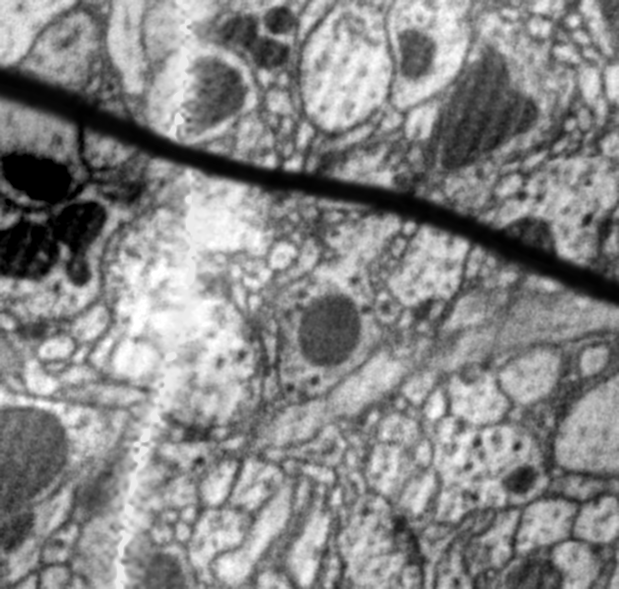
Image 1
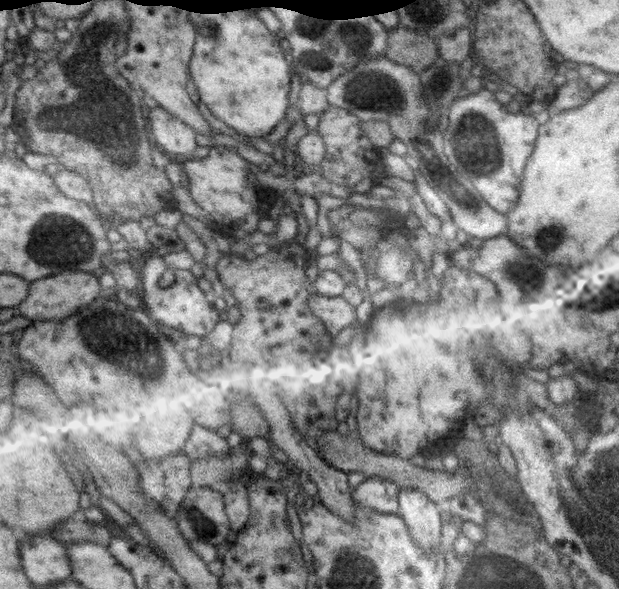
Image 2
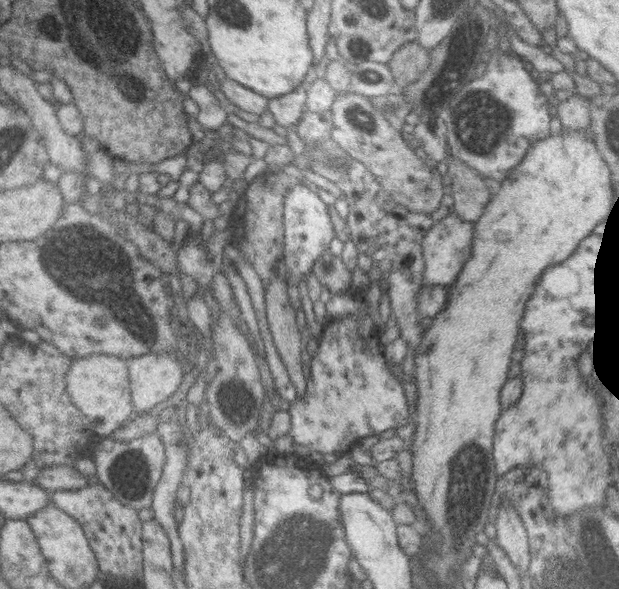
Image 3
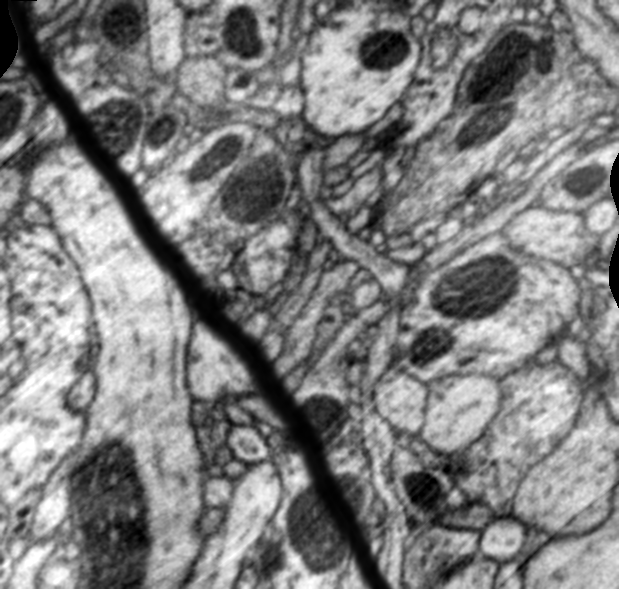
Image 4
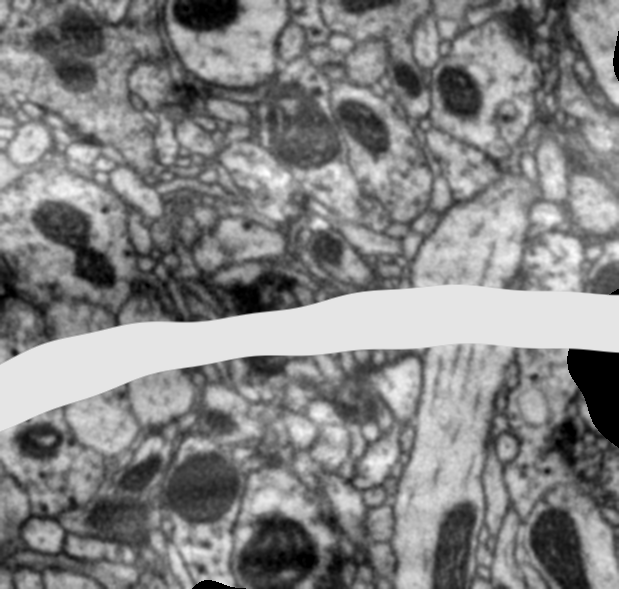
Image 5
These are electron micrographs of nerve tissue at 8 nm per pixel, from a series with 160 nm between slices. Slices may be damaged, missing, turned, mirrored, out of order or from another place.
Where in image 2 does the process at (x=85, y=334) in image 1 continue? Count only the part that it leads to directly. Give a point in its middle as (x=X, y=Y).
(x=513, y=347)

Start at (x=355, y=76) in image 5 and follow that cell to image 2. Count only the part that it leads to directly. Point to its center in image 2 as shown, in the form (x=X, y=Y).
(x=415, y=51)

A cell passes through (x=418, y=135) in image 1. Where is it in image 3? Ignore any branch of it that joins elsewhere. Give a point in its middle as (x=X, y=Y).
(x=210, y=115)

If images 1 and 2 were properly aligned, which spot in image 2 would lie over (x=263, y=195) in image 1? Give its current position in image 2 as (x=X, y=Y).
(x=343, y=233)

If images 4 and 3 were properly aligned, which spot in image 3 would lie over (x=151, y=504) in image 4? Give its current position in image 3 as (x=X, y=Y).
(x=437, y=518)

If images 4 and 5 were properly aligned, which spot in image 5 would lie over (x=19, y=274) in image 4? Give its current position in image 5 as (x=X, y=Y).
(x=578, y=275)

